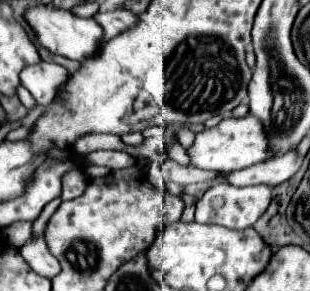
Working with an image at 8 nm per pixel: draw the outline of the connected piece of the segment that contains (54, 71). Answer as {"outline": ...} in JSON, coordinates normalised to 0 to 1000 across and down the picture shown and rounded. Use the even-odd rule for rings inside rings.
{"outline":[[[129,213],[116,227],[84,227],[65,254],[71,296],[97,309],[97,323],[116,337],[129,364],[161,357],[161,344],[181,330],[181,309],[213,289],[226,268],[219,241],[174,213]]]}

